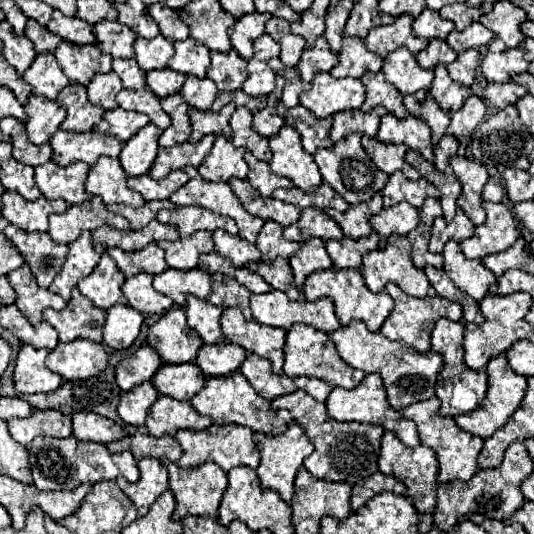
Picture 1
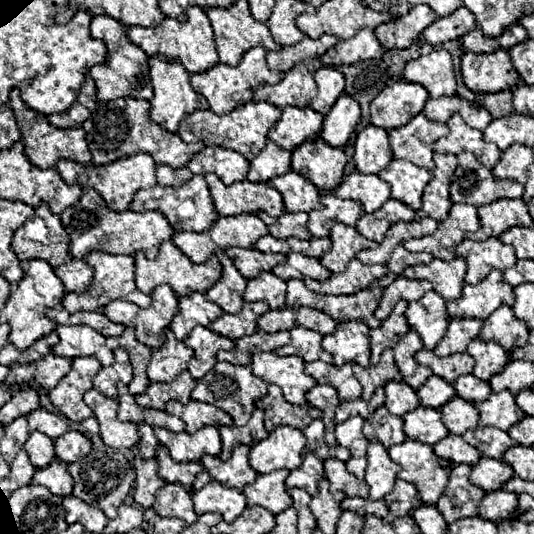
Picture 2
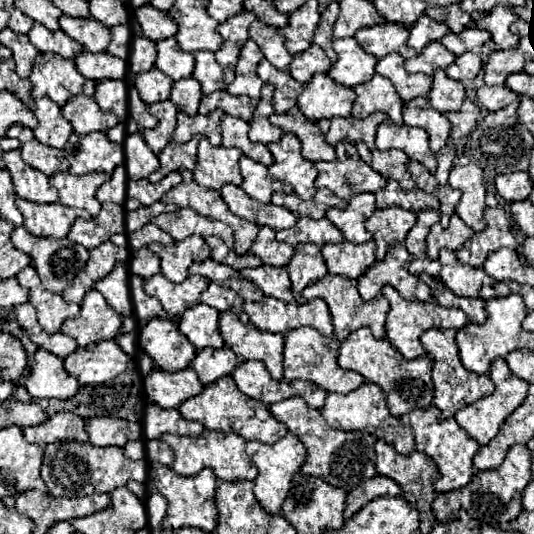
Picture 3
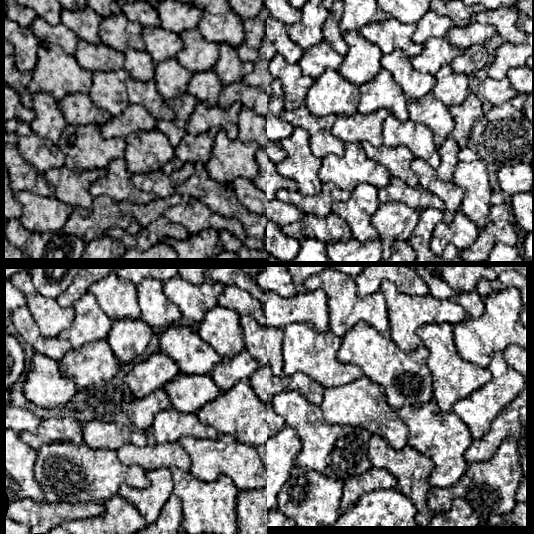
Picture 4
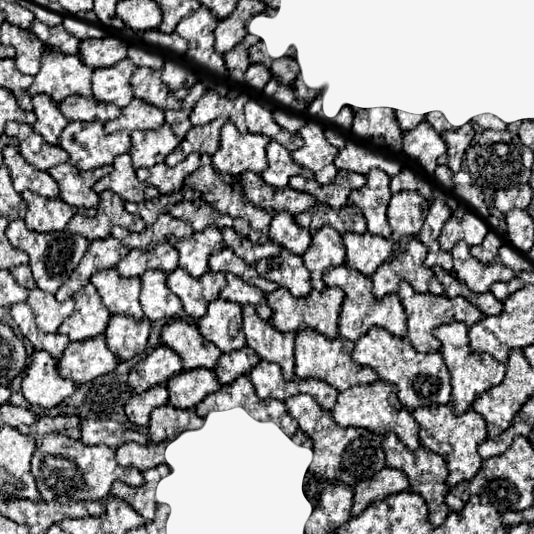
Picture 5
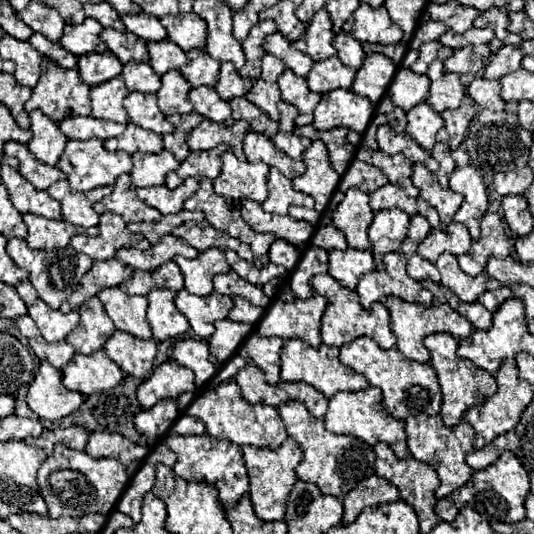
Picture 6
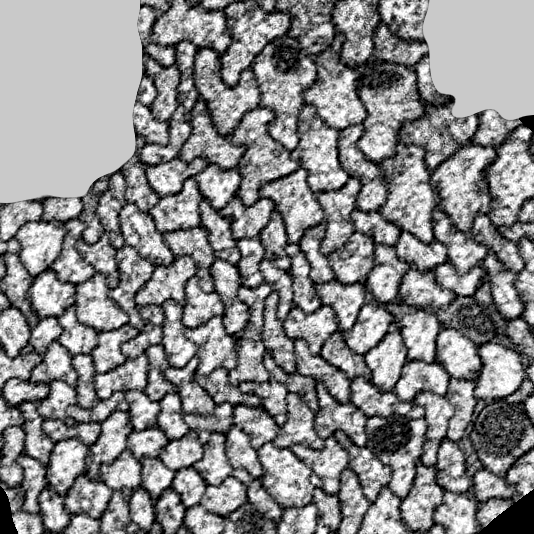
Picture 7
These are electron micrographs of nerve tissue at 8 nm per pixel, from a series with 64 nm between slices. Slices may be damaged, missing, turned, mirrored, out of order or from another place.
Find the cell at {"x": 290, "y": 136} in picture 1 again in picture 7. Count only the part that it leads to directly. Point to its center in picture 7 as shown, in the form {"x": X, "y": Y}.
{"x": 167, "y": 282}

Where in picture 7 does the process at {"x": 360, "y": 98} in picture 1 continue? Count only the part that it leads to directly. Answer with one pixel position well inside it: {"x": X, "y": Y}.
{"x": 94, "y": 306}

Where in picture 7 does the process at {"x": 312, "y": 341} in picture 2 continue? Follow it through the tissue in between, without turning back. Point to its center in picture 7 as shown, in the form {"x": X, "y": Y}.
{"x": 200, "y": 308}

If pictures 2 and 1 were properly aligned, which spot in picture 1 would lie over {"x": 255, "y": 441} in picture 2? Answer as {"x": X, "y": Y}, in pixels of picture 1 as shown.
{"x": 350, "y": 113}

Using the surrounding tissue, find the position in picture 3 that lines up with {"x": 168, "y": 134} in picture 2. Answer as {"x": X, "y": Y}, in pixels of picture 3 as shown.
{"x": 296, "y": 429}

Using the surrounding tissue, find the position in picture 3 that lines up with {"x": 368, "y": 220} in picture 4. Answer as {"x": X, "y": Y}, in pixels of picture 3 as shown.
{"x": 364, "y": 227}

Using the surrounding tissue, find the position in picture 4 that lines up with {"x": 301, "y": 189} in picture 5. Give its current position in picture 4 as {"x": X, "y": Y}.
{"x": 288, "y": 203}

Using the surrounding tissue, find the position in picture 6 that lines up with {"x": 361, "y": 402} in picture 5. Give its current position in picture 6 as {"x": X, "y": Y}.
{"x": 351, "y": 406}

